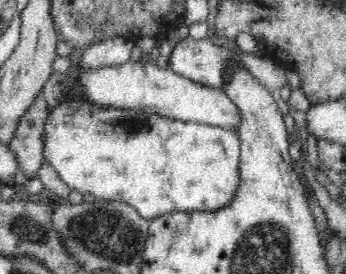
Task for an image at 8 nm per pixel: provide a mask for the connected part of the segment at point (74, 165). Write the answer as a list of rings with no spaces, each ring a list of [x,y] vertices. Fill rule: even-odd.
[[[72,72],[67,80],[51,85],[57,89],[59,96],[57,106],[52,111],[47,112],[45,126],[43,126],[43,162],[48,161],[58,176],[69,185],[71,190],[77,190],[82,194],[86,192],[92,194],[97,200],[123,201],[137,210],[141,217],[152,221],[155,217],[168,212],[181,211],[213,211],[223,208],[227,202],[234,199],[239,189],[239,130],[229,127],[219,127],[219,125],[203,124],[195,121],[182,121],[159,116],[155,113],[143,113],[135,110],[122,110],[121,108],[98,108],[91,107],[86,100],[68,98],[71,88],[78,83],[78,73]]]

